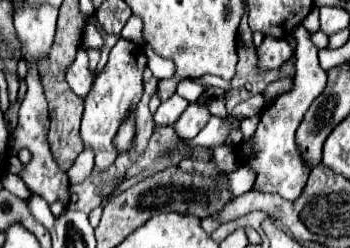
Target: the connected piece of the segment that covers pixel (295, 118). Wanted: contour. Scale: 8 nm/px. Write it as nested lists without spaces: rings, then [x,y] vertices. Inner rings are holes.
[[[299,26],[291,35],[297,40],[295,84],[289,92],[285,92],[277,100],[269,102],[267,108],[261,110],[261,120],[257,124],[255,134],[251,136],[253,152],[247,158],[243,158],[245,164],[249,164],[257,174],[253,190],[275,192],[287,200],[295,200],[299,196],[299,192],[303,190],[303,184],[307,182],[307,176],[309,176],[309,168],[303,164],[297,144],[295,144],[295,130],[297,130],[299,122],[303,120],[307,108],[323,92],[321,88],[325,88],[325,82],[327,82],[327,72],[319,66],[317,48],[311,44],[307,30],[303,26]]]

